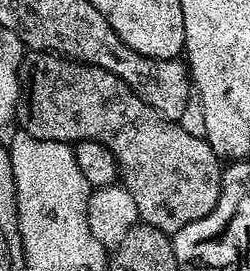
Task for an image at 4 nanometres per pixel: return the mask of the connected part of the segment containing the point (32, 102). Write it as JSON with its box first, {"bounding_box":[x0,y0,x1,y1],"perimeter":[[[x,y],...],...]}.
{"bounding_box":[17,50,222,234],"perimeter":[[[52,50],[26,51],[25,61],[21,64],[21,93],[17,99],[18,129],[26,132],[31,138],[39,138],[40,140],[58,140],[64,144],[79,140],[98,140],[100,144],[107,146],[107,150],[111,150],[111,154],[117,163],[120,183],[129,191],[131,198],[135,198],[138,217],[140,217],[144,223],[155,226],[159,230],[170,234],[183,230],[183,226],[187,226],[191,222],[195,222],[199,218],[211,214],[211,210],[215,210],[215,206],[221,197],[222,161],[219,159],[215,149],[209,145],[209,141],[205,139],[204,135],[197,133],[196,136],[195,133],[188,132],[183,125],[184,123],[163,118],[155,109],[147,106],[147,102],[140,100],[118,76],[111,74],[107,70],[96,68],[94,64],[83,64],[72,58],[66,58]]]}

